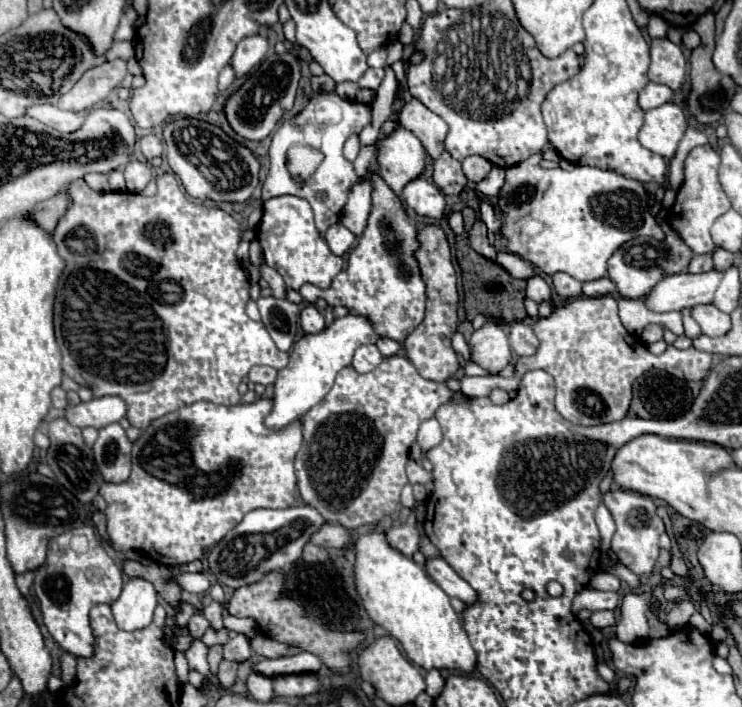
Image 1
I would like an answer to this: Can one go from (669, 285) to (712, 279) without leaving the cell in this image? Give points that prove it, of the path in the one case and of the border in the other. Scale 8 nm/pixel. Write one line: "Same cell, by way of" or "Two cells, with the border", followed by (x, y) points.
Same cell, by way of (687, 287)

